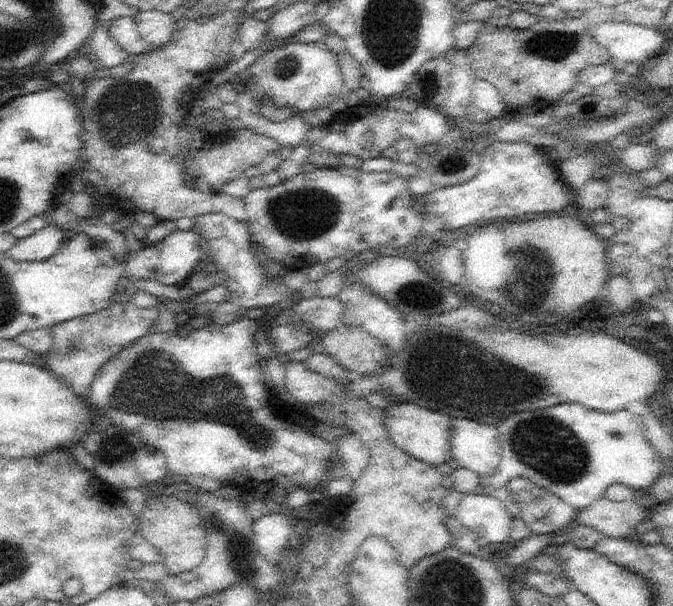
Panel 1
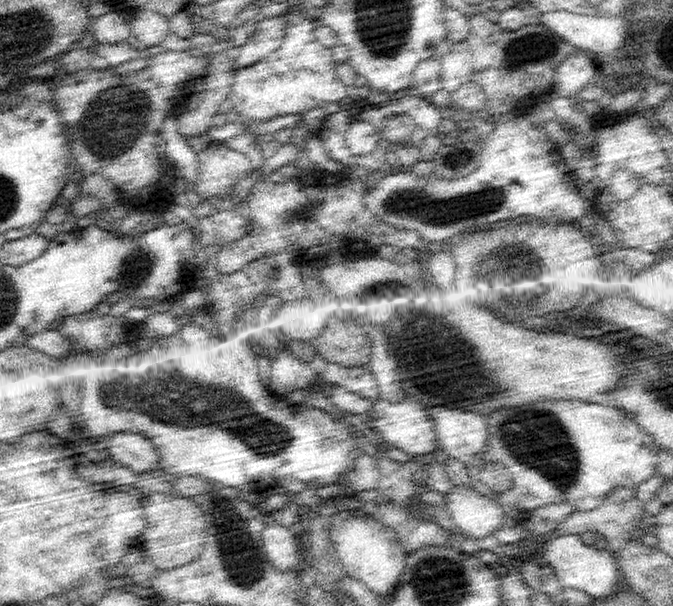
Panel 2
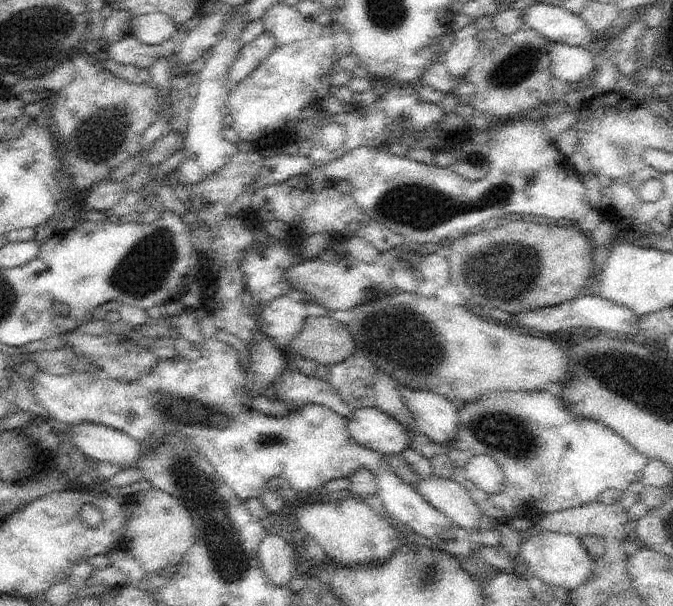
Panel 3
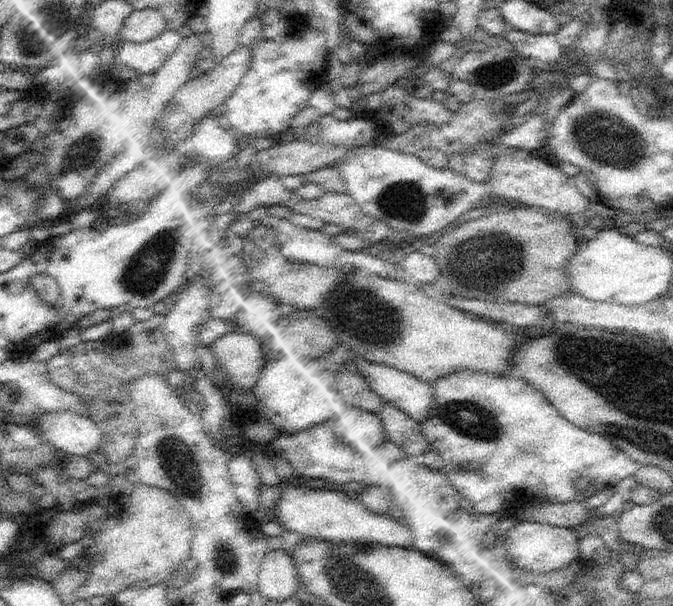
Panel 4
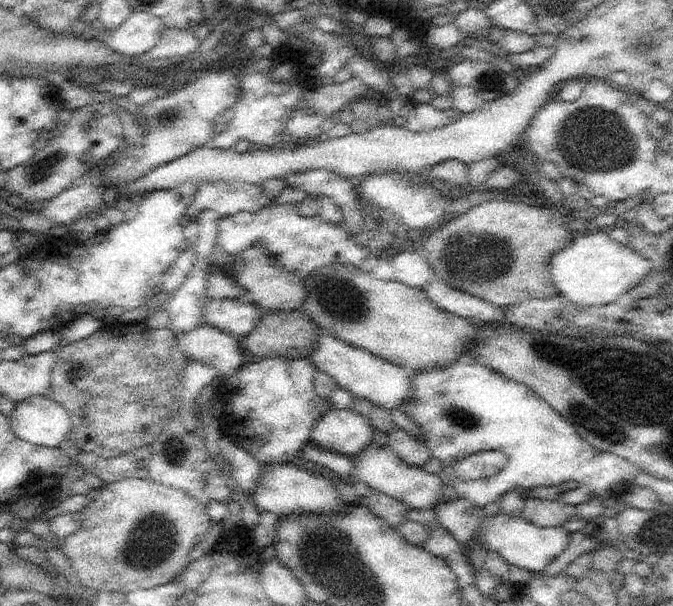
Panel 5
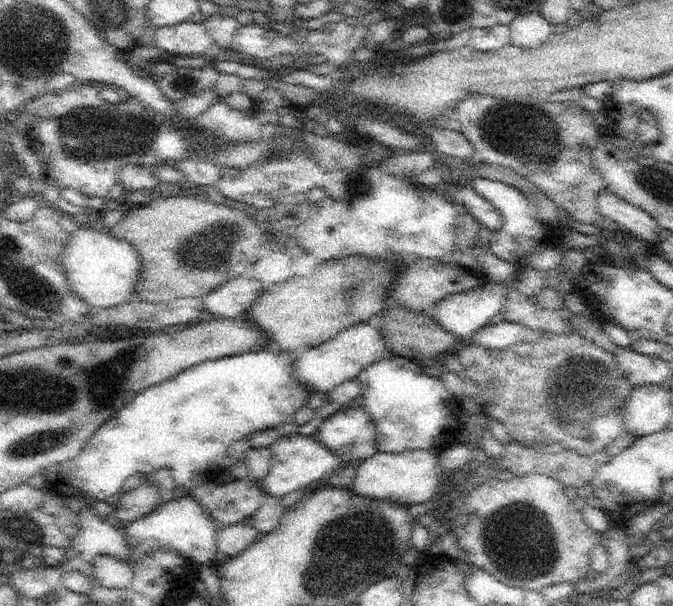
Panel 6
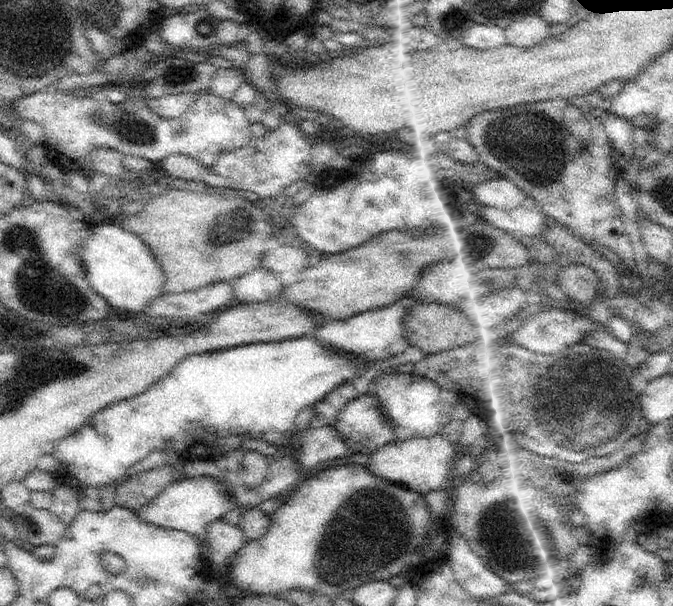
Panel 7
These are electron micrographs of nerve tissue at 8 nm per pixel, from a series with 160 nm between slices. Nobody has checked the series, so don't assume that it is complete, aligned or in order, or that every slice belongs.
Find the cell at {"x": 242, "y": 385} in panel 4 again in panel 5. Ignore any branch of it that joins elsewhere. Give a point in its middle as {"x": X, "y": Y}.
{"x": 207, "y": 344}

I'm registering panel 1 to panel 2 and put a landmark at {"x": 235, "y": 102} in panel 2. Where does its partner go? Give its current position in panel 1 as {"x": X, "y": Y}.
{"x": 239, "y": 102}

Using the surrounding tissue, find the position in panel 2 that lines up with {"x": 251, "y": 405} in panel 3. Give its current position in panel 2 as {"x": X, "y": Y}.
{"x": 255, "y": 405}

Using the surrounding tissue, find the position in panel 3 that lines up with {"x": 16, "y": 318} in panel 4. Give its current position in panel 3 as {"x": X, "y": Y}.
{"x": 13, "y": 315}

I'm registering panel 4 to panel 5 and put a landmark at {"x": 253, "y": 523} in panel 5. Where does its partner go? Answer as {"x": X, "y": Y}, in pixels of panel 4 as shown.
{"x": 256, "y": 526}

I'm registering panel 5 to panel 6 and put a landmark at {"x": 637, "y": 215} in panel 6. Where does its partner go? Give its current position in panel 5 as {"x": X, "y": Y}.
{"x": 35, "y": 215}

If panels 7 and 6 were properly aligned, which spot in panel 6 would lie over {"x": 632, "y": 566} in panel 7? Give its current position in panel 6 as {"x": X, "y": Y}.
{"x": 631, "y": 561}

